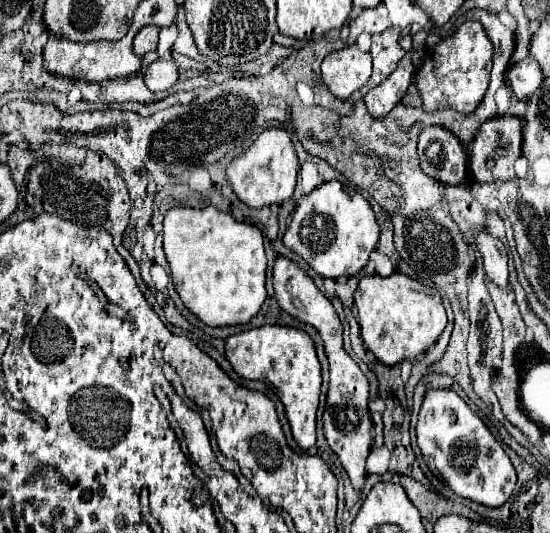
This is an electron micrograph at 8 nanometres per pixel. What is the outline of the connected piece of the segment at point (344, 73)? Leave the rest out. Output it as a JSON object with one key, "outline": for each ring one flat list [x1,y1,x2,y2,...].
{"outline":[[357,43,329,53,321,63,321,77,329,91,347,99,371,77,371,53,361,51]]}

